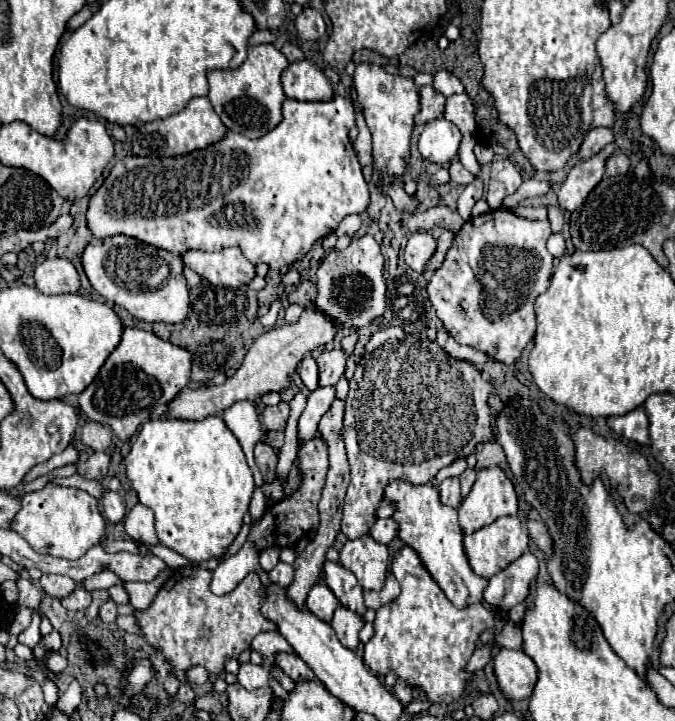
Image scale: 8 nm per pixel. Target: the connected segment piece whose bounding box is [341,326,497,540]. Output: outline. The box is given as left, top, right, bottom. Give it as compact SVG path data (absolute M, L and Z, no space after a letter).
M397 326L373 332L363 348L363 360L349 380L349 394L345 398L343 440L351 466L351 482L345 496L341 532L349 540L367 534L375 524L375 510L383 498L383 488L391 480L405 478L413 484L427 484L441 468L467 458L477 444L495 440L495 416L487 402L491 392L493 384L483 380L481 370L467 360L453 360L433 340L407 334Z

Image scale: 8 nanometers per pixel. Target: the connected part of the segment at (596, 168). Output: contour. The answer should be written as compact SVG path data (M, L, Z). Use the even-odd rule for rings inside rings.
M607 144L607 148L603 148L597 156L593 156L589 160L581 160L571 168L571 172L567 174L567 180L563 182L563 186L557 194L559 206L563 210L573 212L575 208L579 208L585 202L589 192L599 184L599 180L605 174L605 160L615 150L617 150L615 144Z

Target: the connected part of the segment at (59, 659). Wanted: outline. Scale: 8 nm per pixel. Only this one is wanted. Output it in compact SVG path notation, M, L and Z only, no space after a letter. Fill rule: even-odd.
M51 652L49 658L47 658L47 662L45 662L45 666L47 666L47 670L51 670L53 674L59 674L59 672L67 666L67 660L65 660L59 652Z

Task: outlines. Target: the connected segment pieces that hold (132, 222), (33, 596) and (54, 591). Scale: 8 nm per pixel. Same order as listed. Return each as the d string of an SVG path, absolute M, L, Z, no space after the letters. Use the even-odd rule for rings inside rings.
M335 92L327 102L287 98L283 102L283 120L257 140L249 140L229 130L215 146L193 150L185 156L125 156L115 162L111 174L91 198L87 210L89 228L97 238L125 234L173 254L239 246L251 264L263 262L269 270L281 270L301 260L317 240L337 230L337 224L345 216L365 212L369 204L369 186L363 180L359 160L349 140L349 130L353 126L355 108L347 96ZM225 208L233 210L233 214L223 214Z
M23 578L17 580L17 588L19 588L19 602L25 608L37 610L41 606L41 600L43 600L43 590L41 588L37 588L35 584L31 584L29 580L23 580Z
M43 574L39 584L53 598L65 598L77 586L69 576L61 576L61 574Z

